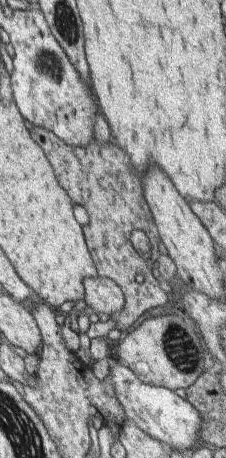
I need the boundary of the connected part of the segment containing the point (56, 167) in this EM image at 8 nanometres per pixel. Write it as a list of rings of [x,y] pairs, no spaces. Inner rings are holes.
[[[36,125],[29,127],[29,134],[43,148],[59,185],[69,193],[74,204],[83,205],[88,211],[90,223],[83,226],[84,238],[98,275],[112,279],[123,290],[124,308],[111,318],[117,322],[116,328],[124,333],[126,329],[135,325],[135,321],[143,313],[169,303],[169,297],[173,297],[174,293],[171,288],[157,281],[151,269],[151,265],[160,254],[158,245],[161,239],[150,207],[144,198],[141,174],[135,170],[121,148],[115,147],[113,151],[111,143],[101,145],[94,139],[85,148],[73,147],[61,141],[53,131]],[[133,229],[141,229],[146,233],[147,241],[151,243],[150,260],[143,259],[143,255],[139,255],[131,244]],[[137,273],[143,274],[143,283],[135,280]]]

